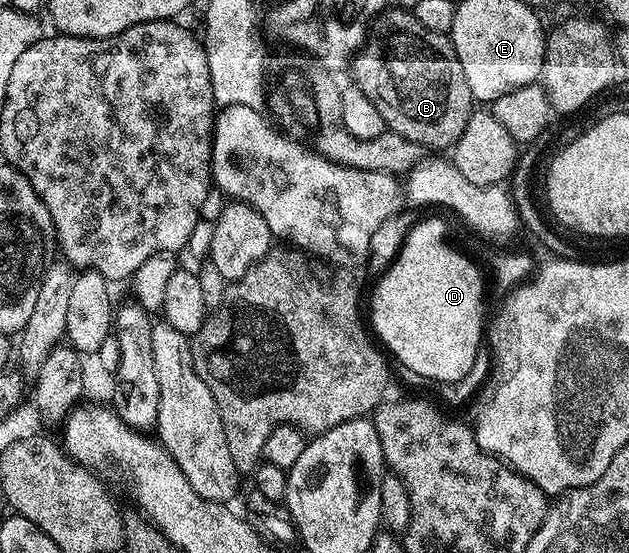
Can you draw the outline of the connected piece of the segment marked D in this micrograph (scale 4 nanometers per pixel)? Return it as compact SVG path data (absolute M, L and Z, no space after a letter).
M423 219L411 232L407 235L407 240L403 243L403 248L399 251L399 256L391 263L391 268L384 273L379 279L379 284L375 287L375 296L371 299L371 319L369 315L369 323L373 328L374 334L379 334L378 342L393 356L403 367L408 367L415 375L420 375L423 379L432 379L438 385L454 384L461 382L462 379L469 373L477 364L480 358L479 346L484 346L485 343L485 319L483 323L483 279L479 276L479 271L475 268L475 263L467 255L462 255L453 244L447 240L447 227L439 219Z

